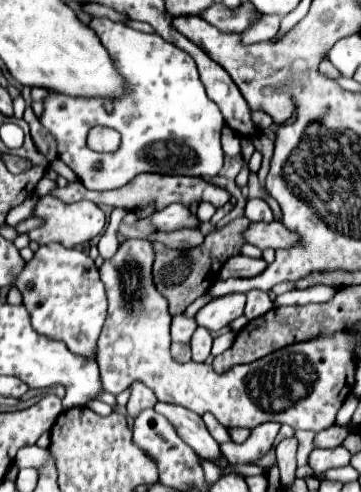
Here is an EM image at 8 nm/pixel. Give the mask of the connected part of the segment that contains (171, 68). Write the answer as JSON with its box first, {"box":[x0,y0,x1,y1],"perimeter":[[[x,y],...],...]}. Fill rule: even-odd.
{"box":[39,17,225,191],"perimeter":[[[95,17],[89,27],[99,35],[123,75],[127,95],[111,101],[51,93],[45,99],[45,111],[39,121],[55,137],[59,159],[75,171],[87,189],[95,191],[123,187],[139,173],[219,175],[225,159],[221,146],[225,119],[217,105],[209,101],[195,61],[183,49],[165,43],[157,33],[141,33],[107,17]],[[95,125],[113,127],[121,133],[119,151],[95,153],[85,145],[87,133]]]}

